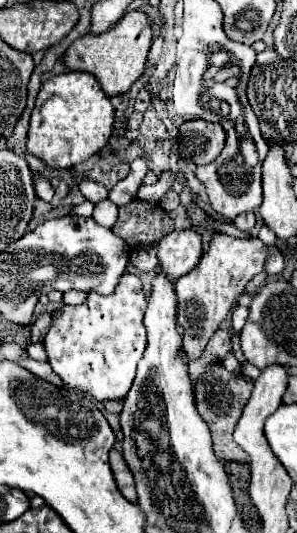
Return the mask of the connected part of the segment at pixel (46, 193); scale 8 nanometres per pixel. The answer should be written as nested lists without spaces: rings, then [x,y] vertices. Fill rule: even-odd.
[[[43,173],[35,175],[35,193],[39,199],[43,201],[51,201],[53,199],[53,187],[51,187],[51,179],[47,179]]]

